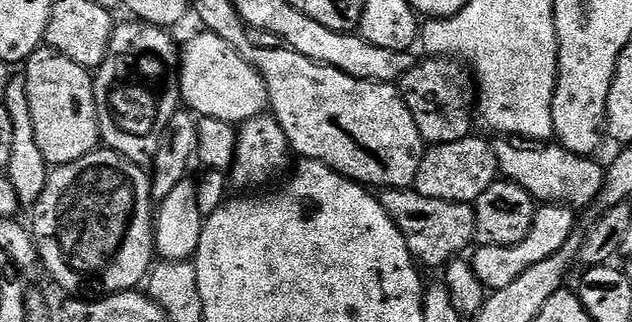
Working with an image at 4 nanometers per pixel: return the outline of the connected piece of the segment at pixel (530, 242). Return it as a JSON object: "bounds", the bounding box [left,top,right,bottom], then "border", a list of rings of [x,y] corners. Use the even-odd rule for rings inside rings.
{"bounds":[470,203,577,291],"border":[[[544,203],[537,208],[536,217],[530,227],[530,235],[526,235],[526,239],[522,239],[522,243],[511,247],[480,245],[471,254],[470,260],[472,269],[483,283],[485,290],[495,291],[502,287],[510,287],[510,283],[514,283],[514,279],[518,279],[518,275],[522,275],[522,271],[534,267],[534,263],[542,263],[542,259],[559,251],[566,243],[566,239],[570,239],[570,235],[577,228],[575,216],[577,217],[577,214],[569,206],[559,203]]]}

